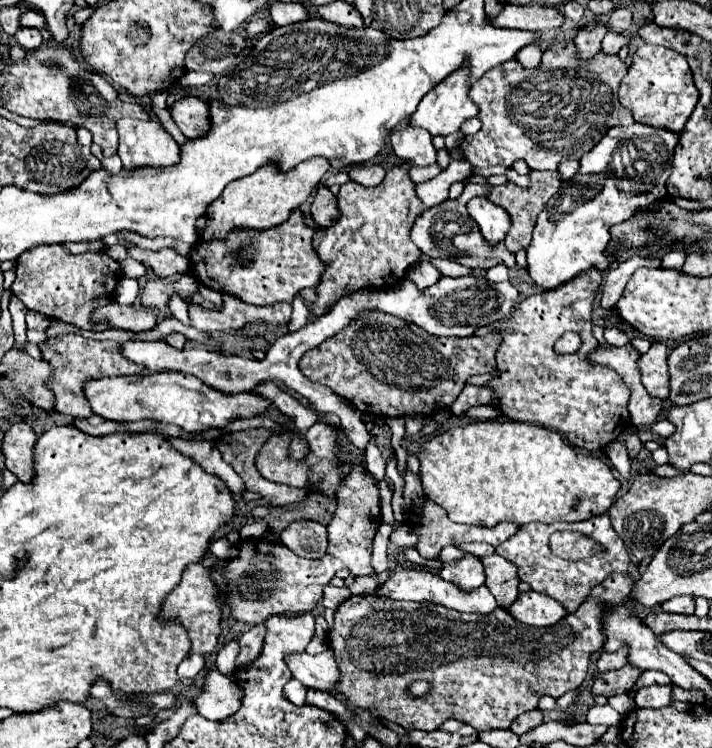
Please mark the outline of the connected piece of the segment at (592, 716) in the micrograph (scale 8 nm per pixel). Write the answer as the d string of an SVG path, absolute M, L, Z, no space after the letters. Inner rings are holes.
M609 704L605 706L593 706L589 712L587 712L587 722L589 724L599 724L599 722L609 722L609 726L617 726L621 720L621 714L611 708Z

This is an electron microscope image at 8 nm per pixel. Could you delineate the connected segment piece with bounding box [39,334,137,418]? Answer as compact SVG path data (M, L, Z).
M65 334L65 336L55 336L49 338L47 344L39 346L43 352L43 358L55 366L55 374L49 380L49 386L53 388L57 402L55 410L79 418L89 418L93 416L93 410L89 410L89 402L85 402L85 394L81 394L81 386L93 378L103 378L103 376L133 376L137 374L135 362L129 362L121 354L121 346L111 340L87 339L80 335Z

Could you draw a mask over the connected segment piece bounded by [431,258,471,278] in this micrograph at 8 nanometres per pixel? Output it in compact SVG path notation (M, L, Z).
M431 258L431 264L443 274L443 276L469 276L469 268L457 264L457 262L449 262L449 260L443 260L443 258Z

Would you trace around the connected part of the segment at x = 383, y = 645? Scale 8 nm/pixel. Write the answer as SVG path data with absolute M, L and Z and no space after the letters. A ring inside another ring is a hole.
M611 574L591 590L589 600L585 600L577 612L567 614L555 626L535 628L535 638L531 634L525 636L521 624L505 608L497 608L491 614L463 614L433 602L383 600L369 594L351 596L337 608L329 634L329 648L335 652L341 668L337 692L345 694L351 706L369 710L407 730L437 730L447 718L469 724L479 732L505 730L519 714L535 710L543 694L559 698L583 684L589 656L605 644L603 622L609 608L621 606L631 594L631 588L633 580L629 574ZM415 680L429 682L429 694L425 694L425 698L409 696L409 682Z

